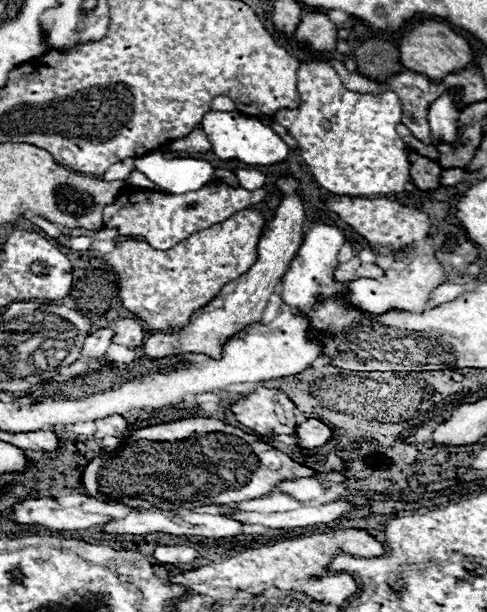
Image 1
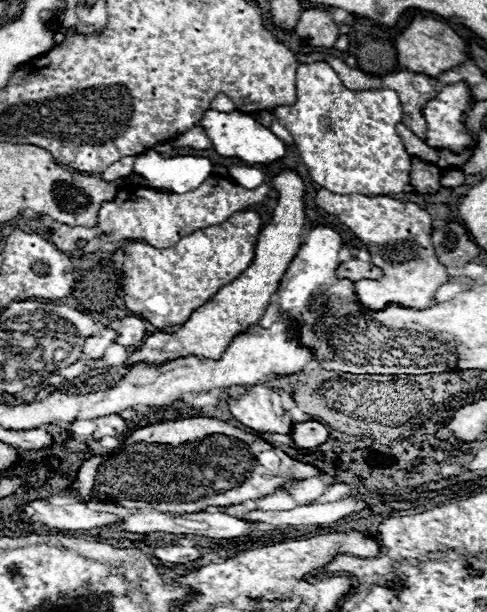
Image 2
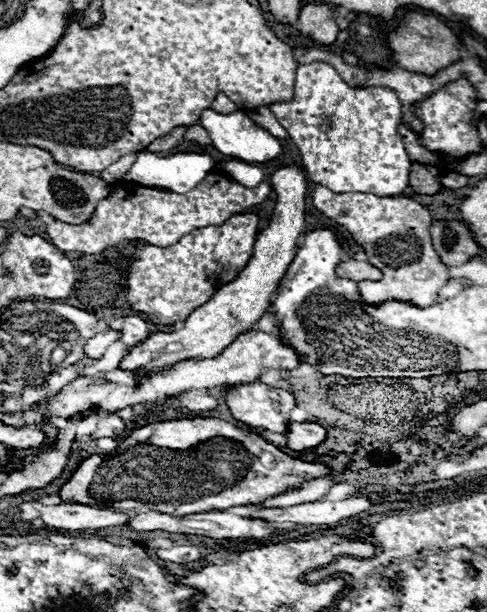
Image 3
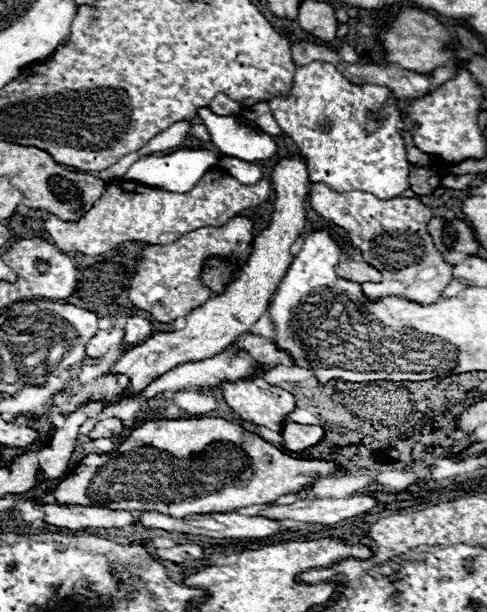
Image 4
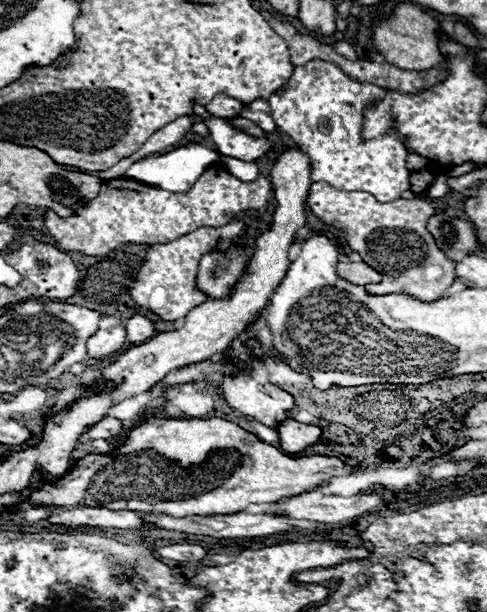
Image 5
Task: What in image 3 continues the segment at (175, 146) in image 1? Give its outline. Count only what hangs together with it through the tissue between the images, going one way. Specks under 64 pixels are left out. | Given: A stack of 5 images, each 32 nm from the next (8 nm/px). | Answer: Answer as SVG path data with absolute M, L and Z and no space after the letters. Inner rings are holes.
M200 124L190 126L190 128L188 128L188 134L186 134L184 138L186 138L186 140L190 140L190 142L196 142L196 144L200 144L200 146L208 146L208 144L210 144L208 132L206 132L206 130L204 130L204 126L200 126Z

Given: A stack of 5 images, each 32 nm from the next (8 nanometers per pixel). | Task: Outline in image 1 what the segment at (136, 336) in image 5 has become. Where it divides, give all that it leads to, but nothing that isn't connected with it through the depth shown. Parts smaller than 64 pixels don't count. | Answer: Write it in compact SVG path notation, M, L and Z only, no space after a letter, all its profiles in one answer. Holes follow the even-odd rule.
M124 318L118 320L114 326L116 334L114 334L114 344L124 344L128 348L138 348L144 344L144 328L140 324L140 320L136 318Z

